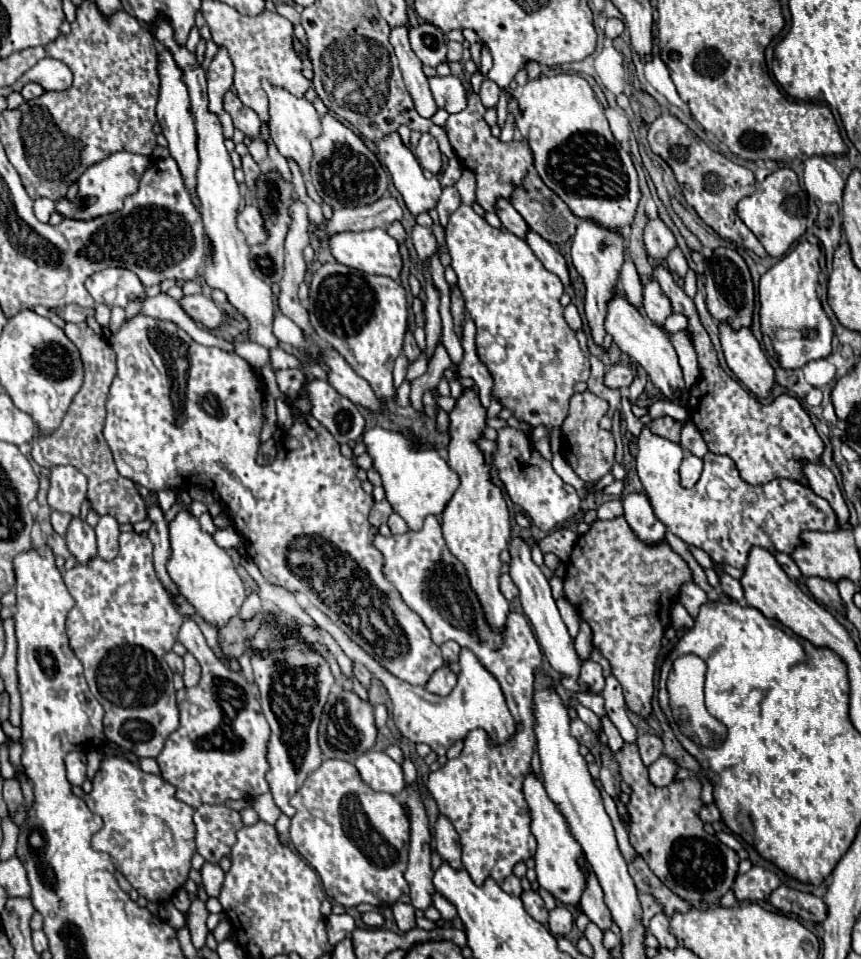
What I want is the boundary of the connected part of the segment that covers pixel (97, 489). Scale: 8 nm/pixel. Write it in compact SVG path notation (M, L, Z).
M66 323L64 327L66 337L78 347L82 355L84 365L84 383L80 391L74 395L62 423L58 429L54 429L48 435L42 435L36 431L32 445L32 459L46 469L52 469L56 465L72 465L88 479L88 501L90 509L96 511L100 517L110 515L118 523L138 523L146 519L146 503L136 491L136 483L122 477L114 465L110 447L106 445L106 439L102 435L102 425L106 417L106 395L110 389L110 383L116 375L116 353L112 351L110 343L98 333L94 333L86 323Z

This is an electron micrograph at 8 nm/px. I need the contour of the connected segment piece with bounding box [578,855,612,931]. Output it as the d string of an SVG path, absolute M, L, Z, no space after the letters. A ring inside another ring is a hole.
M582 855L582 857L578 859L578 863L580 863L580 867L582 867L584 873L586 873L586 887L584 887L584 893L582 893L582 897L580 897L580 907L582 907L582 911L588 915L588 919L590 919L592 923L596 923L602 931L604 931L604 929L610 929L612 917L610 917L610 911L608 911L608 907L606 907L606 903L604 903L602 887L598 885L598 879L596 879L596 875L594 875L594 871L592 871L592 867L590 867L590 863L588 863L588 859L586 859L586 855Z

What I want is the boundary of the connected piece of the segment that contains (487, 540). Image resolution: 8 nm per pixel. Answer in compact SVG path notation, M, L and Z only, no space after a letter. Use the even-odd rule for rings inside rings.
M464 387L456 399L450 415L450 443L448 443L448 465L460 477L460 487L448 501L442 513L442 531L448 549L466 565L470 573L470 585L486 609L490 625L502 627L506 623L508 601L498 589L500 579L500 551L508 547L510 539L510 513L500 487L492 483L492 471L486 465L484 453L478 447L478 439L486 429L486 407L480 403L476 387Z

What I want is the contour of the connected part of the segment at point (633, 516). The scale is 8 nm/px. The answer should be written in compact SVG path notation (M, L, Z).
M630 493L624 497L624 517L632 531L648 545L664 541L666 527L656 519L646 493Z

